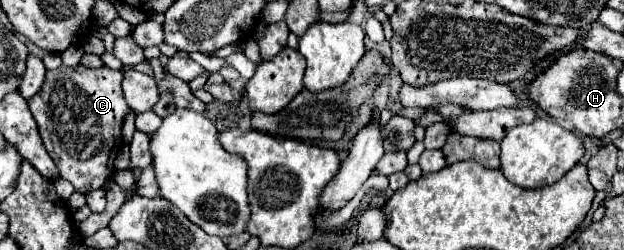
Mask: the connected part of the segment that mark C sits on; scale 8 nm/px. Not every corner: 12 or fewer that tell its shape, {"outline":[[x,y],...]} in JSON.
{"outline":[[47,70],[27,100],[59,176],[81,194],[113,172],[123,74]]}

